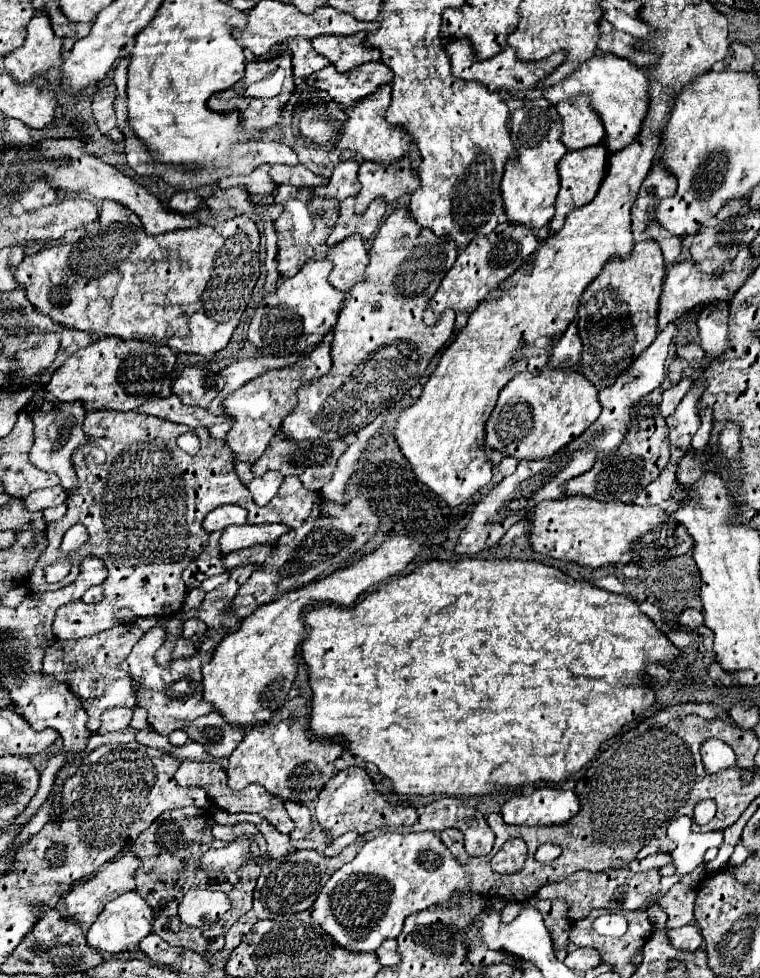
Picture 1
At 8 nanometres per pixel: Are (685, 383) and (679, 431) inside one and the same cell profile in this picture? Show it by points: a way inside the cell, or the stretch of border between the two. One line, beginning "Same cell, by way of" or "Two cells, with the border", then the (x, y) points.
Two cells, with the border (665, 416), (674, 415), (678, 404), (680, 404), (688, 390), (696, 382)

